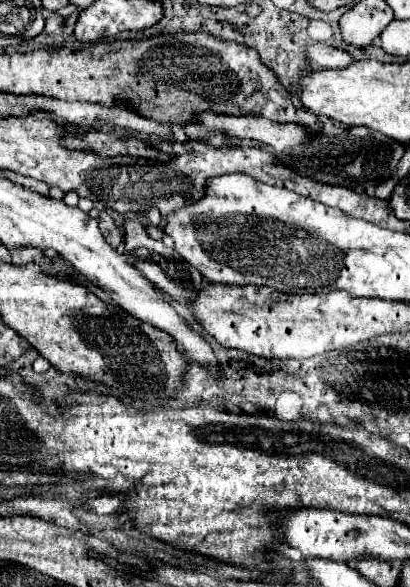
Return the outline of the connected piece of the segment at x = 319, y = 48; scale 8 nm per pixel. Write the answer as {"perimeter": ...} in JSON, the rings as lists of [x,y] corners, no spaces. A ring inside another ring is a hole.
{"perimeter":[[[314,43],[306,47],[304,55],[314,67],[346,67],[352,61],[348,53],[340,49],[332,49],[326,43]]]}

